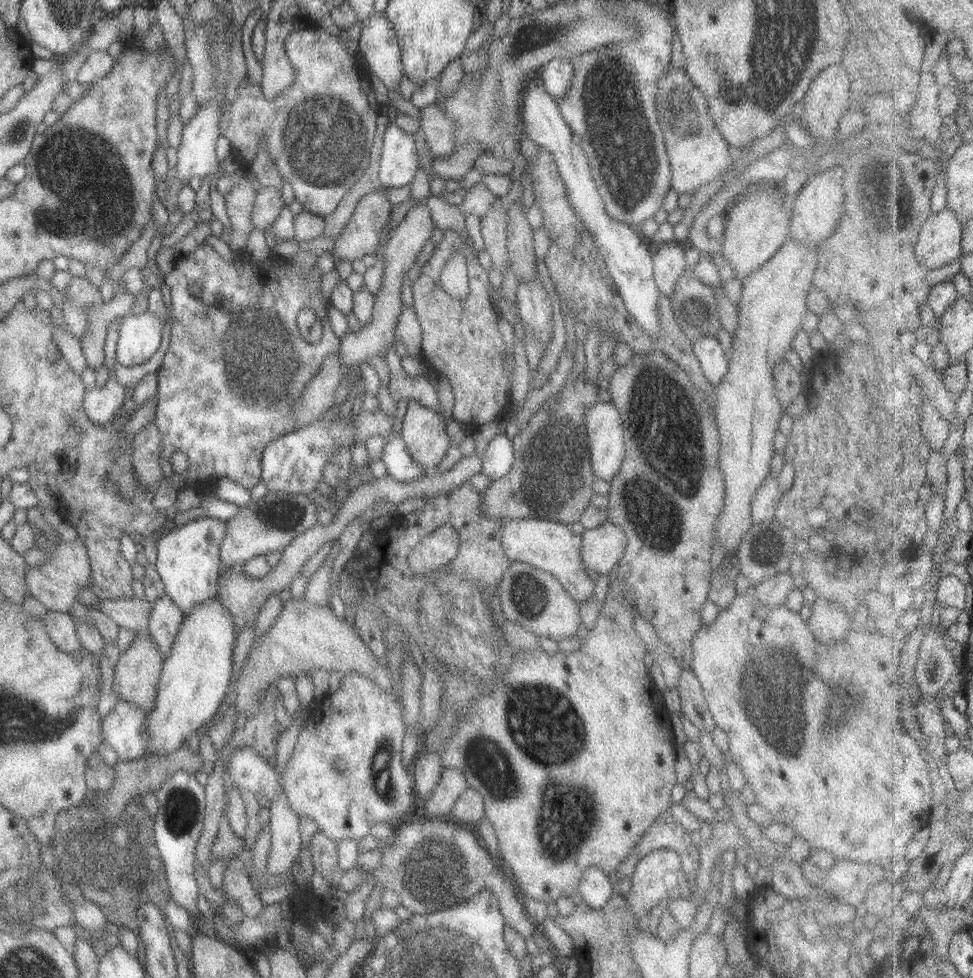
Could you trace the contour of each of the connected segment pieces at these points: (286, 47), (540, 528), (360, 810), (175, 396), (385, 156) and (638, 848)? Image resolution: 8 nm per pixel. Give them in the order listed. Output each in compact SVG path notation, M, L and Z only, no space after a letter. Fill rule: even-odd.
M300 26L297 30L290 32L283 41L283 50L293 73L291 84L275 96L274 99L267 100L261 94L259 84L249 83L249 81L241 83L236 88L236 94L233 101L228 102L227 100L221 100L221 108L219 109L218 114L218 133L219 136L224 136L229 140L232 157L241 165L241 169L248 167L255 158L255 155L258 153L258 141L259 139L262 139L264 148L266 148L266 152L268 152L268 156L270 156L270 159L274 163L274 167L277 169L279 176L291 186L293 196L295 197L294 200L299 203L306 212L309 212L314 216L325 218L333 212L335 207L337 207L337 204L339 204L339 201L347 188L361 176L368 163L370 148L372 147L372 140L374 139L374 130L376 129L376 120L379 118L379 115L377 114L378 102L375 101L370 81L365 80L365 78L361 76L361 72L359 72L359 68L357 68L357 63L354 62L355 58L351 58L351 55L346 51L343 44L337 40L335 35L329 35L329 33L325 32L320 26Z
M505 519L500 522L498 539L505 555L511 562L522 562L531 568L550 574L561 584L561 588L575 601L585 600L594 583L587 577L587 571L580 559L579 536L568 525L539 519Z
M355 672L343 675L340 682L339 688L328 693L323 704L319 704L321 714L311 718L307 726L301 726L291 756L281 772L275 771L268 760L248 747L241 747L231 754L225 772L234 789L244 788L252 792L264 804L270 804L270 800L283 791L289 808L299 818L308 816L311 822L315 822L318 832L330 840L336 843L345 839L359 842L369 834L371 824L398 820L399 816L415 808L418 799L412 789L411 766L403 767L401 763L404 725L400 706L393 694L383 692L372 680Z
M203 243L189 255L178 257L171 272L165 276L164 284L171 294L171 325L169 326L169 344L167 344L167 352L165 352L165 356L163 356L163 360L161 360L161 366L159 366L156 374L157 393L154 395L156 405L154 406L151 421L152 424L157 427L157 432L160 436L160 471L167 482L172 484L177 491L184 486L195 487L197 482L201 482L201 484L207 484L207 482L209 482L209 484L211 484L211 482L215 482L215 478L225 478L243 486L243 488L249 492L249 490L261 480L260 458L265 445L270 440L286 434L287 432L291 432L290 424L292 423L292 408L294 407L294 402L298 399L299 393L303 390L303 387L306 386L306 382L319 371L323 359L325 359L327 355L338 352L339 339L335 338L335 335L331 332L326 319L326 306L328 302L321 296L321 273L317 273L313 268L307 270L299 269L299 265L293 265L293 263L288 260L281 260L281 258L277 258L271 254L265 259L255 260L254 258L250 258L250 261L251 262L247 262L247 258L243 258L243 264L241 264L239 258L236 258L235 261L231 259L231 261L223 262L222 258L218 256L215 250ZM302 308L312 310L319 320L318 328L320 329L320 334L317 341L308 342L301 335L297 334L294 318L295 314ZM187 336L195 336L197 340L205 338L205 340L201 340L201 342L203 342L207 348L205 348L205 350L195 350L195 348L189 344ZM199 352L201 352L201 356L211 356L209 362L213 360L213 378L211 378L211 380L181 380L181 374L189 374L189 376L195 374L195 370L183 366L181 356L199 356ZM175 451L183 452L189 459L187 470L184 470L179 475L173 474L173 472L171 472L171 466L169 466L169 456Z
M393 122L384 128L378 162L378 181L383 189L401 188L413 180L417 154L412 135L405 134Z
M664 810L649 824L643 837L631 848L630 855L640 859L657 848L669 849L678 854L686 882L696 876L699 868L698 851L693 847L689 834L676 824L668 810Z

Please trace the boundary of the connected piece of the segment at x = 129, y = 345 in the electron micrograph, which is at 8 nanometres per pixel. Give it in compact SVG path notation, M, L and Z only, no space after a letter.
M148 309L139 315L125 315L118 328L114 360L119 366L145 363L160 345L162 323Z

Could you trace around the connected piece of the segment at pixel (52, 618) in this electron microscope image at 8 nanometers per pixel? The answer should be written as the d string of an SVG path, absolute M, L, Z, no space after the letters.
M47 611L41 618L47 638L61 652L70 653L80 648L69 613Z

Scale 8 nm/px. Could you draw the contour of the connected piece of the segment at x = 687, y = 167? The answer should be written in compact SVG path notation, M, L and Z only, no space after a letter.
M669 67L658 80L655 112L663 132L665 152L670 168L670 188L679 194L696 194L701 187L717 178L732 160L731 148L719 136L714 121L708 115L703 93L689 82L682 67Z

